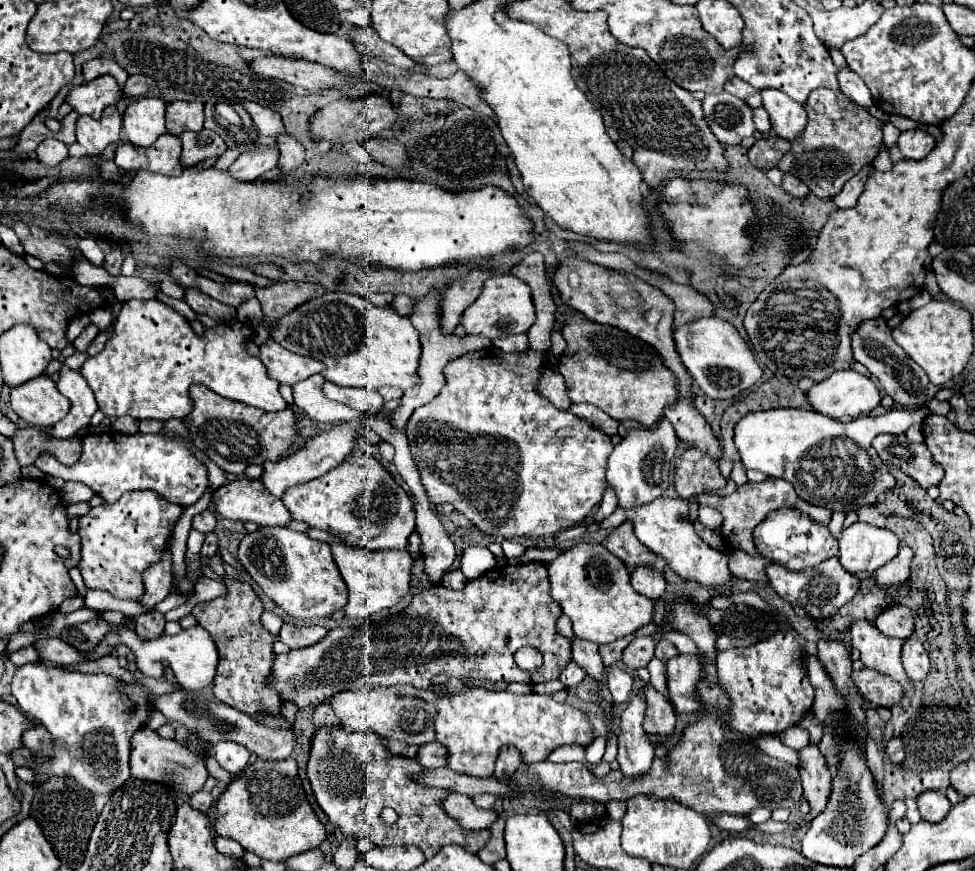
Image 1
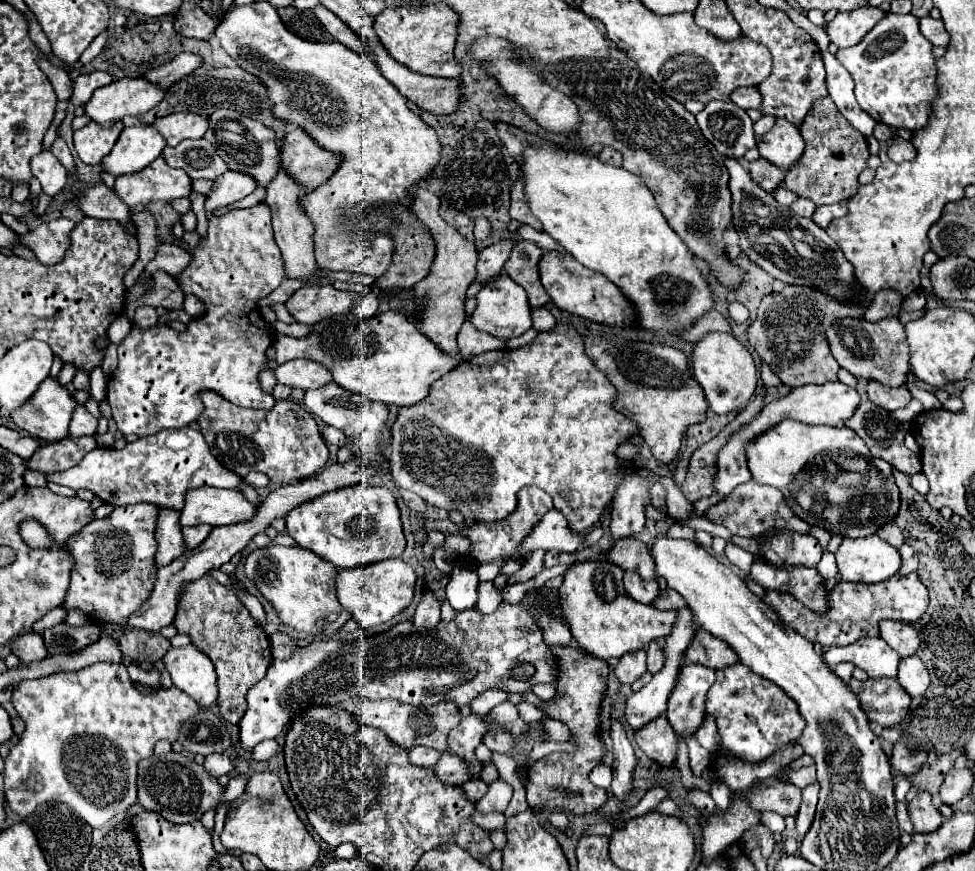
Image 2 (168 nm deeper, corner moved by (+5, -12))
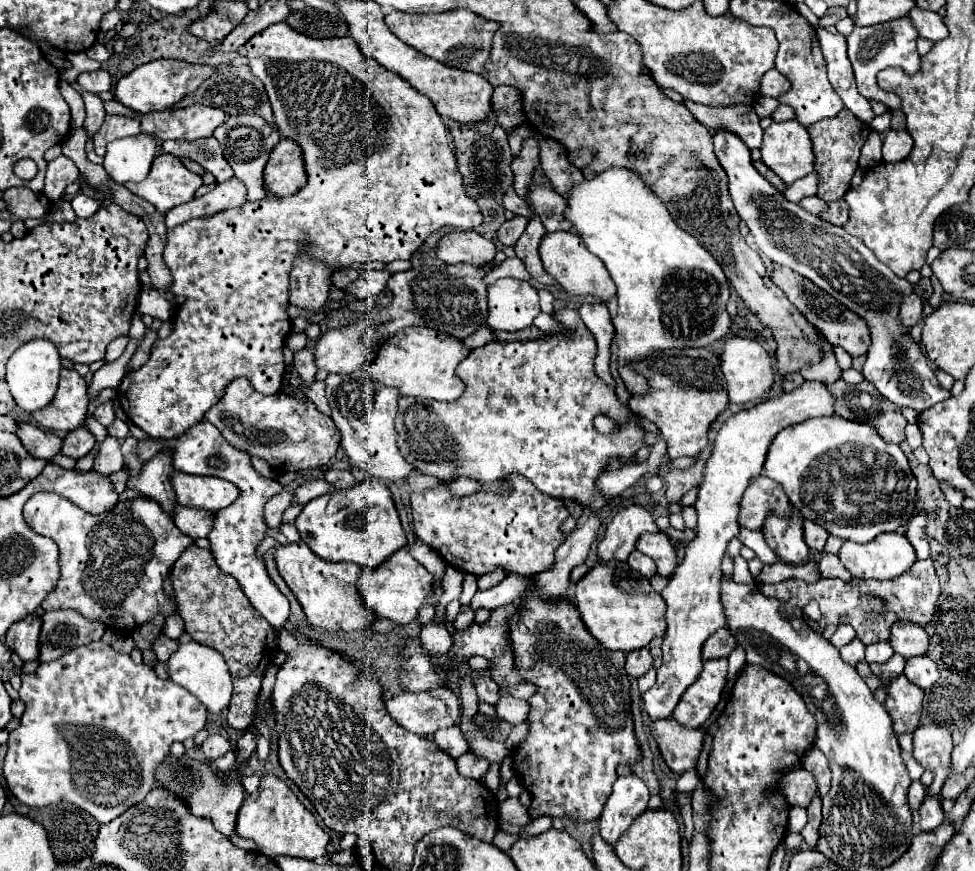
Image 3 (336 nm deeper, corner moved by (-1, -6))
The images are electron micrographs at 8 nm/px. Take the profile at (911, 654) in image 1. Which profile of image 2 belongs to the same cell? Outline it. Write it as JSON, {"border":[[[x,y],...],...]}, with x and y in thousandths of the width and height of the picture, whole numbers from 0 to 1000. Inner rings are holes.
{"border":[[[943,753],[924,755],[922,772],[920,772],[920,783],[936,801],[949,797],[949,792],[953,788],[953,772],[951,772],[951,767],[949,767],[949,762],[945,760]]]}

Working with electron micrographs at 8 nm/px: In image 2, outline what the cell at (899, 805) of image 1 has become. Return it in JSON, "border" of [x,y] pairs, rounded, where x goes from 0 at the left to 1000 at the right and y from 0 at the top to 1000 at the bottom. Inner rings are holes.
{"border":[[[922,891],[918,896],[917,901],[917,912],[919,920],[924,920],[925,917],[927,917],[933,905],[934,905],[933,897],[927,891]]]}

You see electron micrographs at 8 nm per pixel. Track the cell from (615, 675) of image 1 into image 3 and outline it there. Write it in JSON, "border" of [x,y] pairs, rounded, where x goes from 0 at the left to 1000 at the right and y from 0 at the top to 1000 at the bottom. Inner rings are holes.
{"border":[[[651,889],[635,891],[629,912],[625,914],[618,932],[616,932],[616,960],[631,969],[637,958],[649,946],[649,941],[664,930],[666,921],[666,907]]]}

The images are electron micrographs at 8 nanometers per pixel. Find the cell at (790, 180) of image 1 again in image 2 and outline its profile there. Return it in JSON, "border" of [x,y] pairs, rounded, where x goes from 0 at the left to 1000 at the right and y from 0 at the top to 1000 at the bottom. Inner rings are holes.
{"border":[[[817,227],[817,230],[811,234],[811,241],[813,241],[815,246],[819,246],[819,248],[828,248],[828,250],[832,250],[834,243],[836,243],[834,237],[836,237],[836,234],[834,234],[832,230],[828,230],[828,227]]]}

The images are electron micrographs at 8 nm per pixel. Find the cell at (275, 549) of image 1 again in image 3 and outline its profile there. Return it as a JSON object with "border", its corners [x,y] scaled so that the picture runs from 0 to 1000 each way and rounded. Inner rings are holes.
{"border":[[[301,622],[282,629],[282,648],[288,664],[294,668],[305,691],[309,693],[315,714],[335,726],[370,726],[381,716],[381,703],[372,698],[372,687],[366,677],[366,664],[370,652],[360,645],[335,645],[317,631],[313,622]]]}

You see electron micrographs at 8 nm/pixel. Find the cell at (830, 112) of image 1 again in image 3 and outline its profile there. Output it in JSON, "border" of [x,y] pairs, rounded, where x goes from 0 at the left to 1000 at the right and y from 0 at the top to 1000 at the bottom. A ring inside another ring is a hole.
{"border":[[[867,124],[858,133],[844,135],[840,140],[832,142],[828,149],[830,149],[832,163],[834,163],[834,175],[836,175],[836,200],[840,204],[838,225],[848,232],[861,230],[873,216],[873,204],[875,204],[877,195],[881,193],[883,168],[887,165],[893,147],[889,142],[885,142],[883,138],[879,138],[875,133],[875,129],[871,129]]]}

